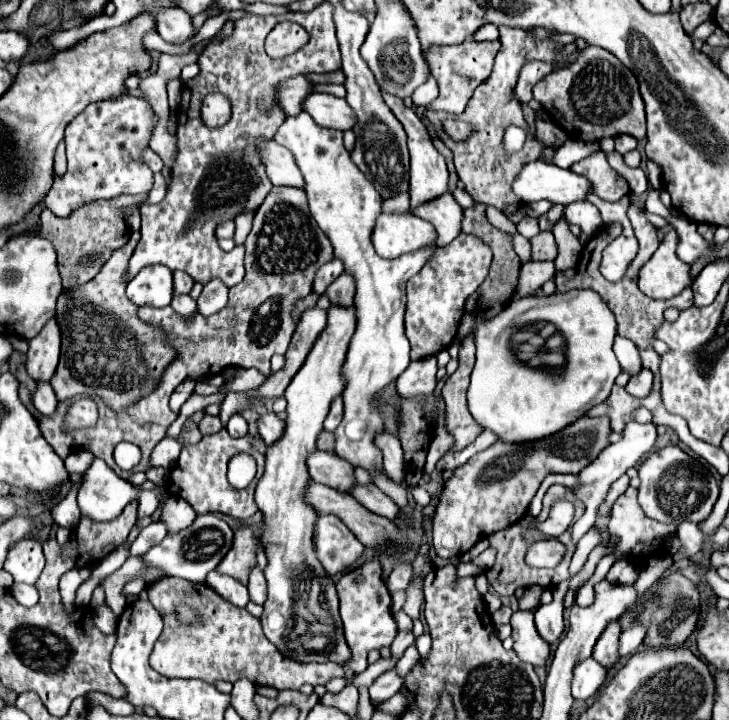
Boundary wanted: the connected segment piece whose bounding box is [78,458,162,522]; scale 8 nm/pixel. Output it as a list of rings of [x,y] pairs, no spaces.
[[[94,458],[92,466],[86,470],[84,478],[86,480],[84,480],[84,484],[78,492],[78,506],[80,506],[80,514],[90,518],[92,522],[108,522],[116,516],[120,516],[124,506],[132,500],[138,500],[139,503],[138,520],[144,518],[144,516],[152,516],[156,512],[156,508],[160,506],[160,500],[162,500],[160,488],[152,488],[152,490],[136,488],[130,482],[122,480],[114,470],[110,470],[104,464],[104,460],[98,460],[98,458]]]

